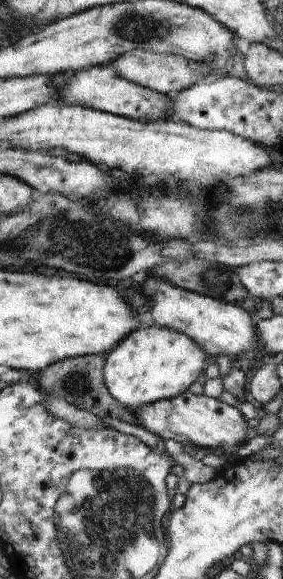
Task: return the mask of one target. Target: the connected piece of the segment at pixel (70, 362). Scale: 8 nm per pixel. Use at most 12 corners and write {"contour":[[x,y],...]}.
{"contour":[[105,355],[50,364],[35,380],[48,398],[138,424],[104,386]]}

